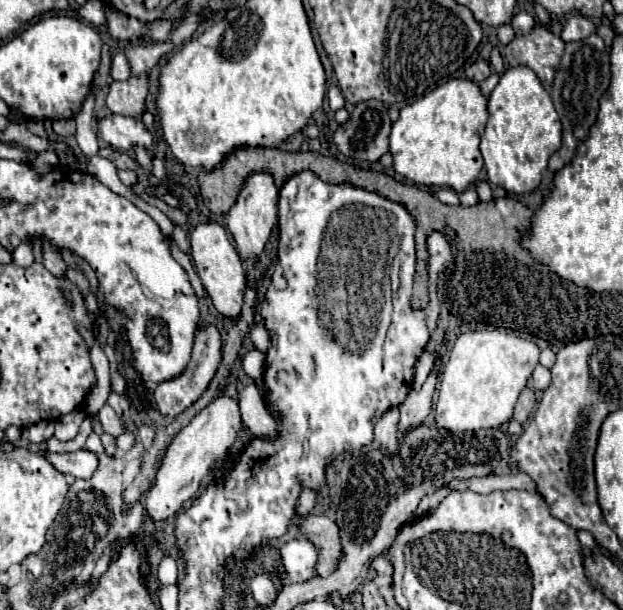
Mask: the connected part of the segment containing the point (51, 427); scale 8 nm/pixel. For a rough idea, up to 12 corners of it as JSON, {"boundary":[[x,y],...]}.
{"boundary":[[53,421],[23,429],[23,438],[39,444],[54,435]]}

